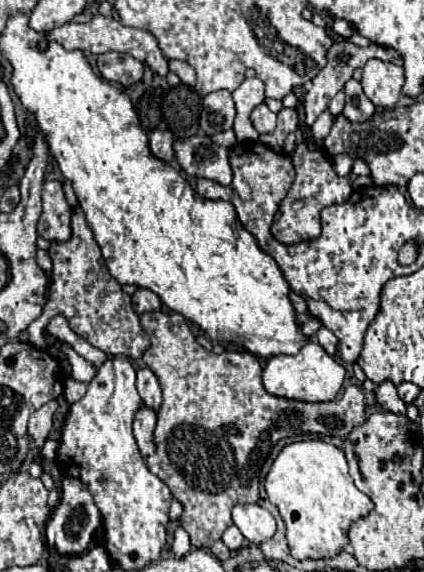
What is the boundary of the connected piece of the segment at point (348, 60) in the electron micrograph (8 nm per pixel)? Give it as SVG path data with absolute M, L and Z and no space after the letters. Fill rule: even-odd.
M339 39L339 41L333 41L333 45L327 49L327 63L325 67L313 77L313 85L311 89L305 93L305 99L303 99L303 105L305 105L305 121L307 125L313 125L315 119L327 109L327 103L329 99L337 93L337 87L343 87L351 77L353 77L353 71L357 67L363 67L371 57L377 57L377 59L383 59L383 61L391 61L395 65L401 65L401 55L395 51L395 49L387 49L387 47L381 47L381 45L369 45L367 49L365 47L359 47L355 43L351 43L349 39Z

